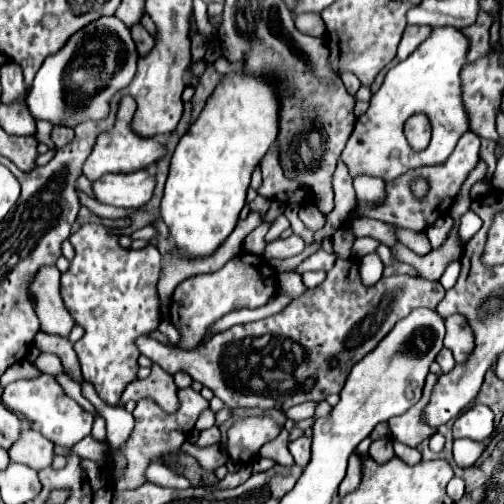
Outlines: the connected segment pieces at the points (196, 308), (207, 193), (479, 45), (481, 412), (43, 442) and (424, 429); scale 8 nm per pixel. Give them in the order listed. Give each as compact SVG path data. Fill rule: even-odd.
M242 252L236 258L232 258L218 272L200 274L200 276L192 276L184 280L174 290L172 302L170 302L170 322L180 332L180 342L176 346L184 350L196 348L206 336L206 330L216 320L220 320L232 310L264 306L274 294L276 294L276 276L272 268L268 266L266 260L248 252Z
M240 72L224 76L214 88L212 96L206 100L206 106L202 108L196 122L180 138L170 160L170 174L166 180L160 214L170 228L170 242L178 254L184 258L204 258L228 238L238 222L240 210L246 204L252 172L268 148L276 142L276 132L276 92L272 92L264 80L252 80L252 76L240 76Z
M480 12L476 24L464 28L464 36L468 36L468 62L482 58L490 52L490 24L492 24L492 16L486 12Z
M474 404L454 422L454 438L484 440L494 432L494 414L488 406Z
M24 428L20 432L20 440L16 440L16 444L12 444L8 450L8 456L12 462L22 462L34 470L42 470L52 462L52 448L54 444L38 430Z
M428 374L426 376L426 384L424 384L424 392L422 392L422 398L408 410L404 412L402 416L394 416L392 420L388 420L388 426L390 426L390 432L392 432L392 438L400 440L402 444L406 446L418 446L424 438L430 438L436 428L430 428L422 422L420 414L422 414L422 408L428 404L428 398L430 398L430 392L432 392L432 386L436 384L438 376L436 374Z

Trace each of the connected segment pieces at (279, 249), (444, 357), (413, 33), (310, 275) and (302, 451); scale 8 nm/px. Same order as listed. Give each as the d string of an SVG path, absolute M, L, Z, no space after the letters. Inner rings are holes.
M292 234L290 238L286 240L274 240L272 244L266 246L264 250L264 258L270 260L270 258L290 258L290 256L296 256L304 250L304 240L300 240L300 236Z
M442 348L442 350L438 352L438 356L436 356L436 362L440 364L440 368L442 368L442 374L450 372L450 370L456 366L456 362L454 362L454 356L452 356L452 352L450 352L448 348Z
M406 26L400 46L398 46L398 60L406 60L420 44L424 38L432 34L432 26Z
M304 272L302 282L306 288L316 288L326 278L326 272Z
M303 435L299 437L298 440L294 440L294 442L288 444L290 454L294 456L296 464L302 466L302 468L308 464L308 460L311 458L311 442L311 438Z

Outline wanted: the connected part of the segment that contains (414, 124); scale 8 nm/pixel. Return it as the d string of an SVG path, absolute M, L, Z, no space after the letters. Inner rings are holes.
M416 114L405 122L404 134L414 152L426 150L431 139L431 130L430 122L428 118L424 118L424 114Z

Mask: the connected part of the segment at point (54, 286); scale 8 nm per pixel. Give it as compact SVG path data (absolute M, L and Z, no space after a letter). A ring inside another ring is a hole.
M42 268L36 274L36 280L32 280L30 284L30 293L34 298L40 328L48 334L68 336L74 326L74 320L60 298L60 270Z

